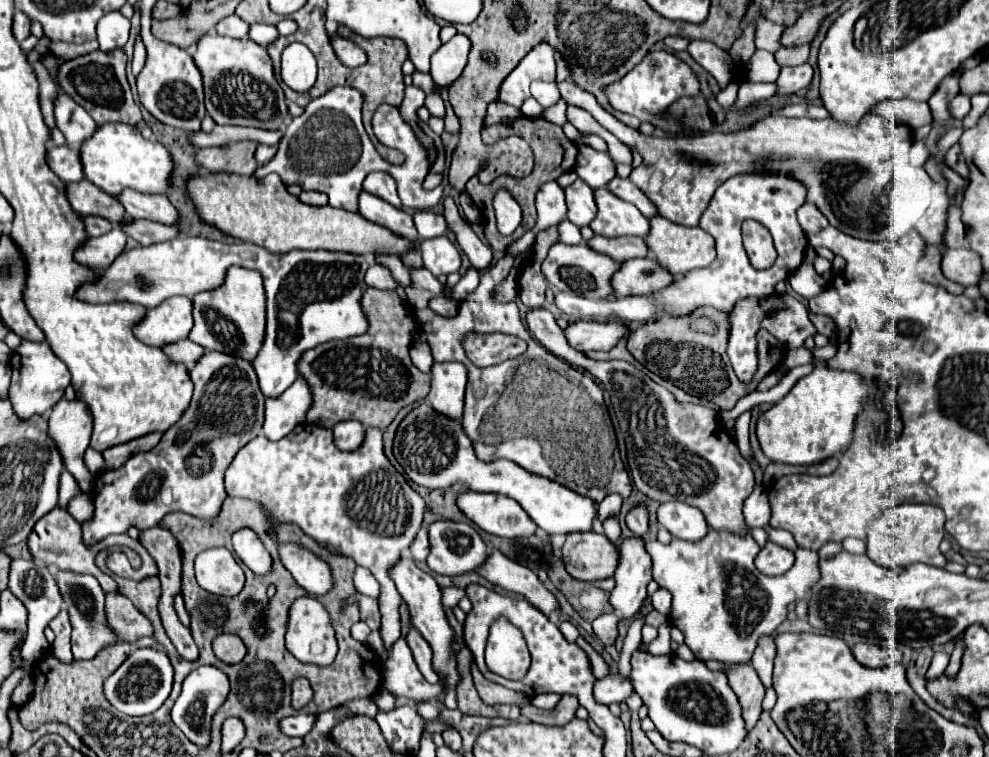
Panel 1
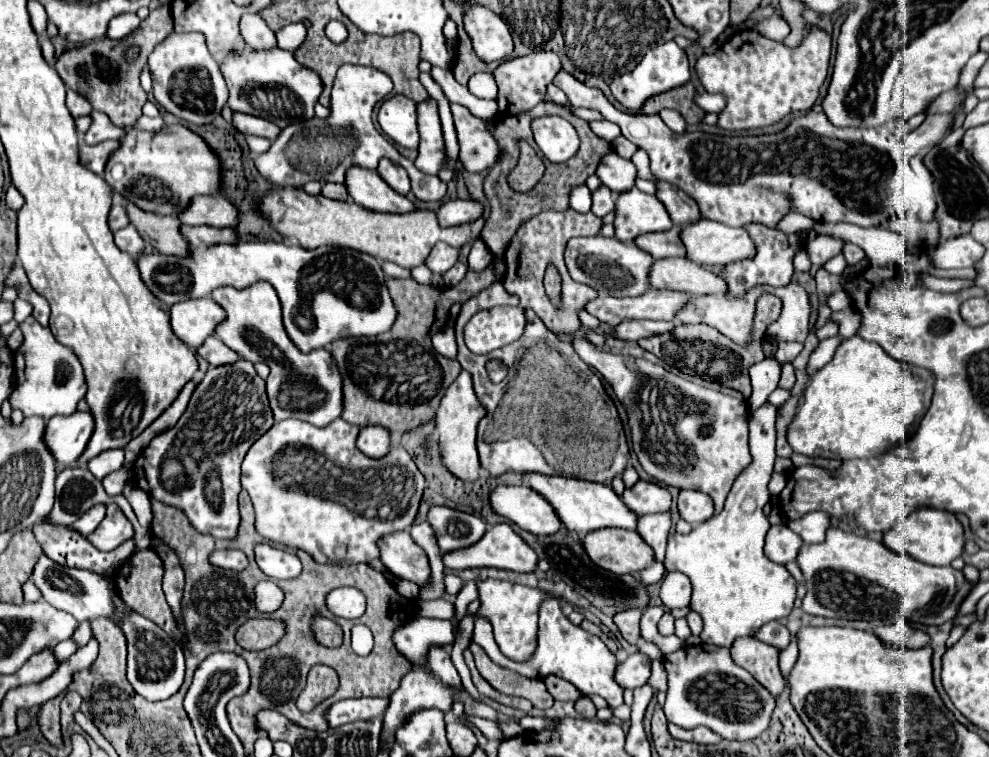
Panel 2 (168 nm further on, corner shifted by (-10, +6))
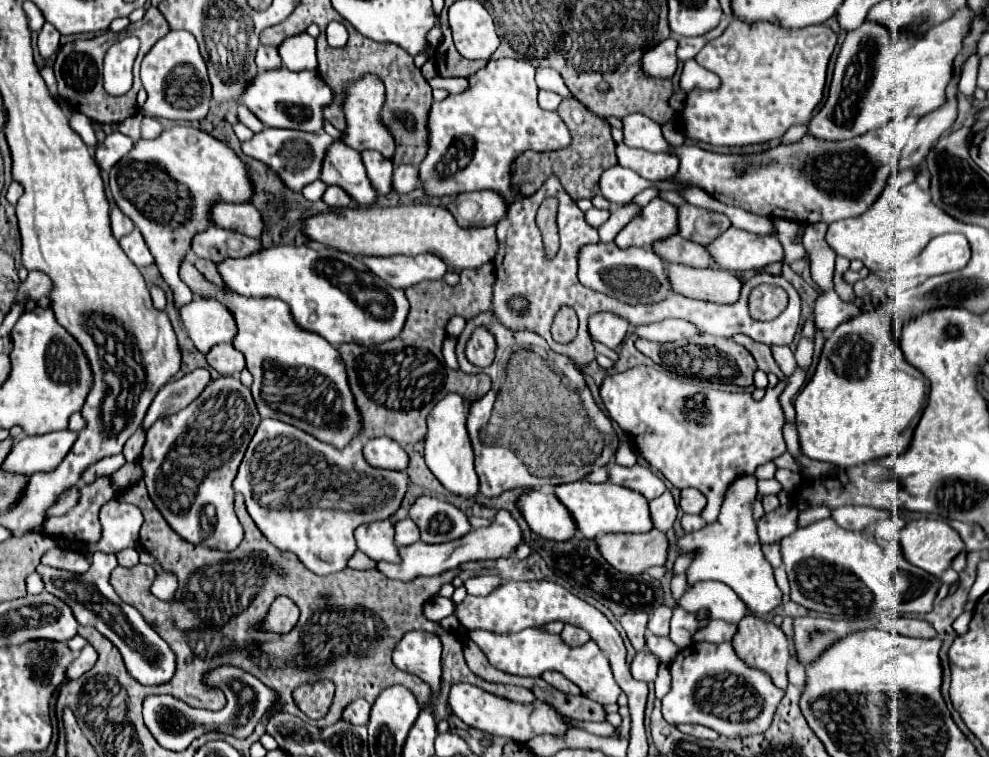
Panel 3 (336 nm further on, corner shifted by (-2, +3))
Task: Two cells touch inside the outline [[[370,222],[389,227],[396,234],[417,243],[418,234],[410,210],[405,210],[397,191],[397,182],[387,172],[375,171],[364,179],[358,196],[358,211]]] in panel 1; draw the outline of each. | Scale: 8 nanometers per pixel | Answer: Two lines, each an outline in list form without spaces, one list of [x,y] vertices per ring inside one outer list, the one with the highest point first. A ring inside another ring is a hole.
[[[375,171],[364,179],[363,189],[369,194],[375,194],[390,205],[403,209],[397,191],[397,182],[387,172]]]
[[[364,189],[360,191],[360,195],[358,196],[357,213],[362,215],[363,218],[369,219],[370,222],[389,227],[389,230],[413,240],[414,243],[419,241],[413,222],[413,215],[410,210],[394,207],[389,202],[379,198],[379,196],[369,194]]]

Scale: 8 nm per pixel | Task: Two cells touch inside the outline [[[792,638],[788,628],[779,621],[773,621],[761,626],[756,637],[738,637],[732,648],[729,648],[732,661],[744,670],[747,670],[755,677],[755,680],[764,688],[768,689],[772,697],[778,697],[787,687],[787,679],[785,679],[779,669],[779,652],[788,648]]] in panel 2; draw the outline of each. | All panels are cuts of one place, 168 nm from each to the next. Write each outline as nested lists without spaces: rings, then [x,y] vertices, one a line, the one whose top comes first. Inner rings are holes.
[[[773,621],[761,626],[756,634],[756,638],[764,643],[774,646],[779,651],[788,648],[792,638],[788,628],[779,621]]]
[[[738,637],[729,648],[732,661],[755,677],[768,689],[772,697],[778,697],[787,687],[779,669],[779,650],[756,637]]]

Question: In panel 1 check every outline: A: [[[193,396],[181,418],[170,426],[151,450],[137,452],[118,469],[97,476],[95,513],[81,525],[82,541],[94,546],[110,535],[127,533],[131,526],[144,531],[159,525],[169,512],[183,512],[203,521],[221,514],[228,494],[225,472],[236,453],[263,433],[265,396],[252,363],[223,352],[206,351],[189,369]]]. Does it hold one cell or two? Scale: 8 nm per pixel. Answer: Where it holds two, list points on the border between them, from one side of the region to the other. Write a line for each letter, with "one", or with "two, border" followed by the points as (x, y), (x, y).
A: one

